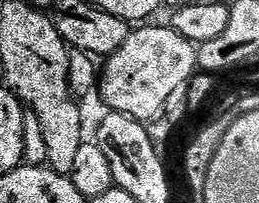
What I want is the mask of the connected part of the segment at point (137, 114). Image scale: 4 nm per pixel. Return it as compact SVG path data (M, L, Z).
M144 23L133 28L126 43L106 58L102 65L98 97L114 113L145 123L153 121L169 108L172 96L183 90L198 72L198 49L171 27Z

